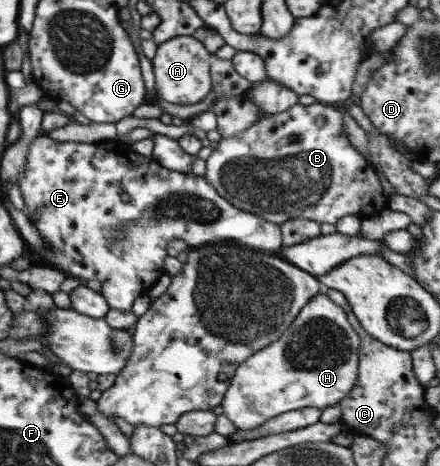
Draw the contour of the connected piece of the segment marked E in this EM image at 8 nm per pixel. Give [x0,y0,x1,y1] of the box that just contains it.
[17,135,281,311]

